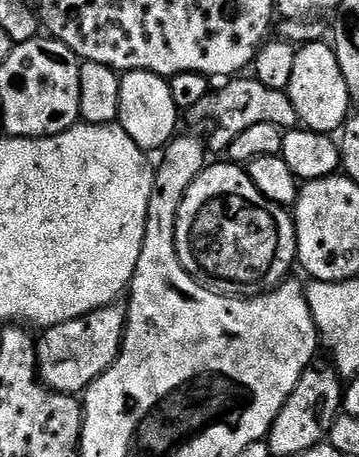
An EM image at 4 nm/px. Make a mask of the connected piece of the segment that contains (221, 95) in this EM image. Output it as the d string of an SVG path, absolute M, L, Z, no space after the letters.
M250 75L227 80L223 85L226 85L223 89L215 88L210 96L200 99L196 107L188 110L188 117L192 120L211 121L214 124L214 134L208 137L208 145L213 152L215 149L216 152L225 154L236 135L240 135L240 131L248 131L248 127L256 127L256 123L272 123L283 131L289 131L299 124L289 92L272 91Z

